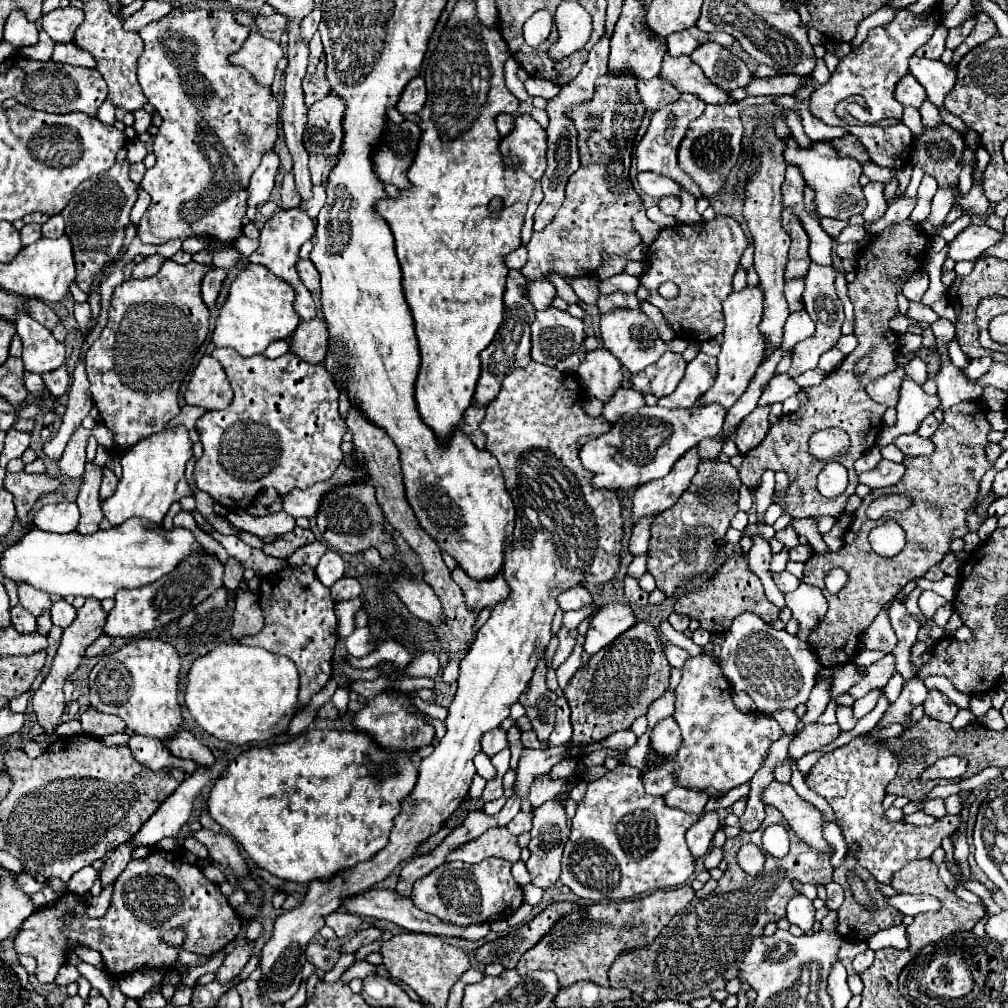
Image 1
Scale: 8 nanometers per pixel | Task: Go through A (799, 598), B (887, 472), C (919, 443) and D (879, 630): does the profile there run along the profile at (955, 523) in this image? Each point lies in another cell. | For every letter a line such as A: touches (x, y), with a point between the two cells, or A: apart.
A: touches (826, 601)
B: touches (896, 482)
C: touches (924, 454)
D: touches (868, 626)

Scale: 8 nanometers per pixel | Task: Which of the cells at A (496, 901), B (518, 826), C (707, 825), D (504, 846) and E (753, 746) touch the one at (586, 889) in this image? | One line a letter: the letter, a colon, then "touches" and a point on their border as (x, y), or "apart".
A: apart
B: apart
C: touches (688, 829)
D: apart
E: touches (644, 788)

